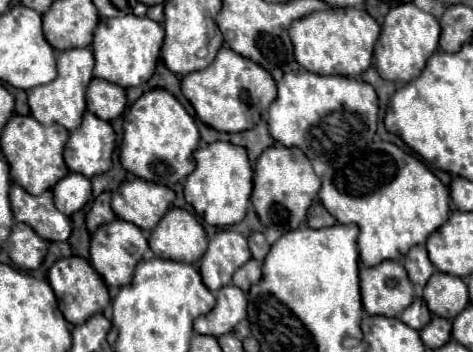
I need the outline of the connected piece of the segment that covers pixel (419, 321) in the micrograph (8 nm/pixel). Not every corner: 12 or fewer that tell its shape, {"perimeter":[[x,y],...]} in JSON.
{"perimeter":[[423,299],[403,311],[401,321],[419,331],[431,321]]}

